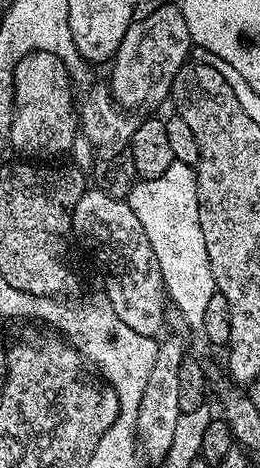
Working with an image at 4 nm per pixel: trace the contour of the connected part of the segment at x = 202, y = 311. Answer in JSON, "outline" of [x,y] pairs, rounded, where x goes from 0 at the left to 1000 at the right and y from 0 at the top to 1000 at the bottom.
{"outline":[[[665,346],[658,361],[604,382],[515,389],[488,432],[519,464],[535,464],[535,481],[550,481],[565,515],[581,515],[581,532],[596,532],[596,558],[612,558],[646,645],[677,671],[704,677],[723,705],[769,712],[781,675],[796,669],[812,635],[835,628],[835,611],[827,592],[812,592],[796,524],[781,524],[781,489],[765,489],[758,376],[746,359],[712,348]]]}

